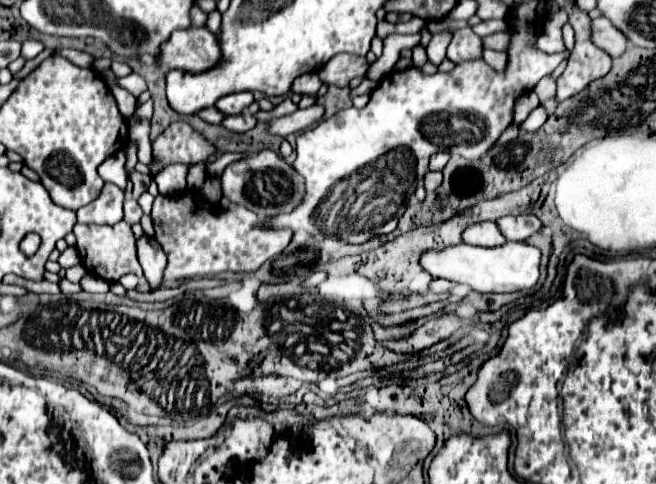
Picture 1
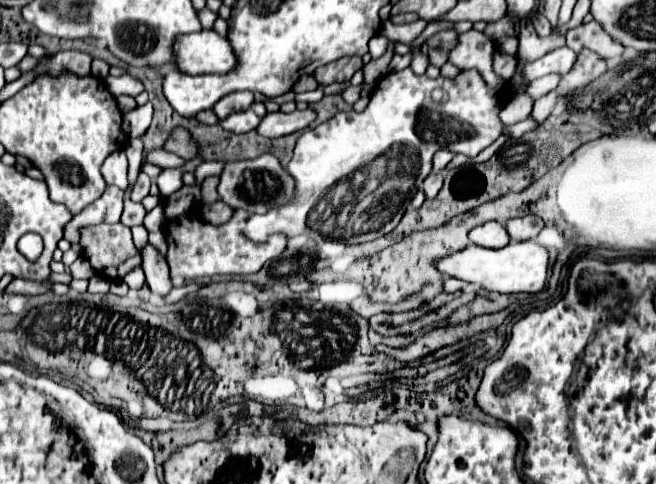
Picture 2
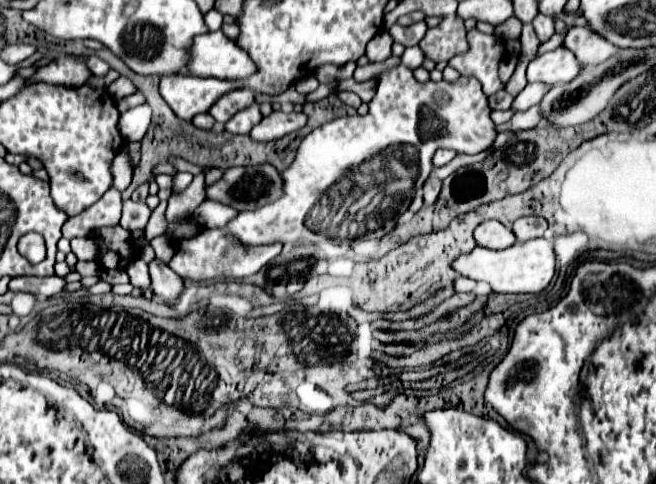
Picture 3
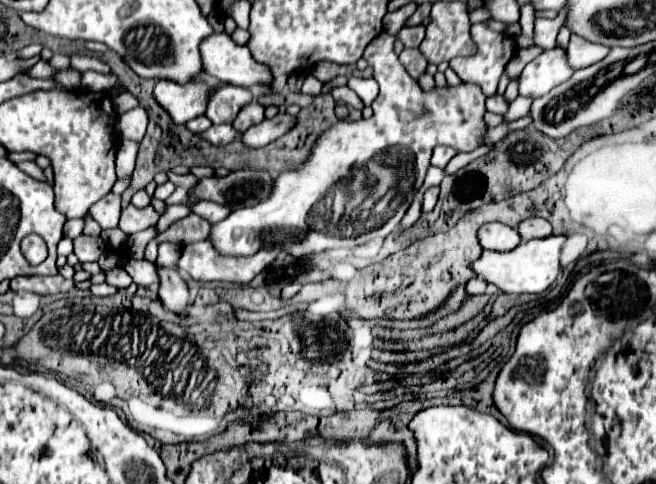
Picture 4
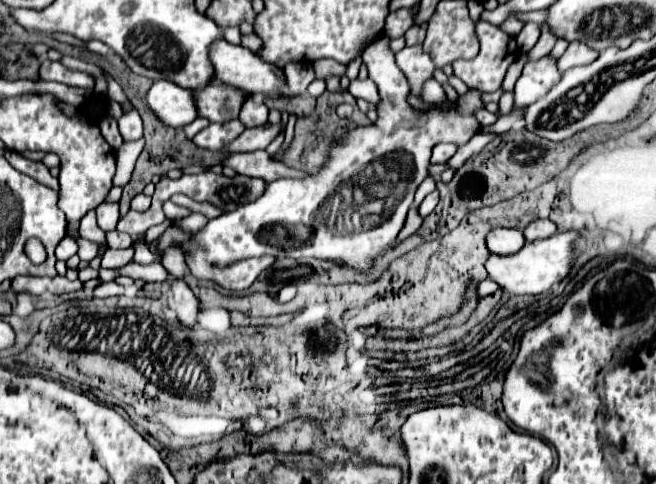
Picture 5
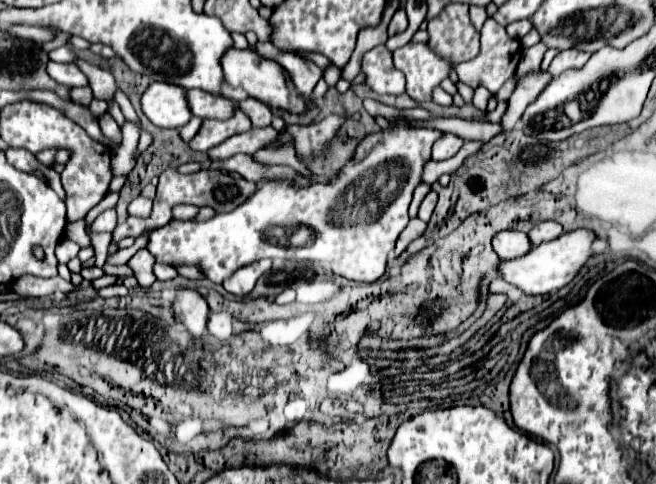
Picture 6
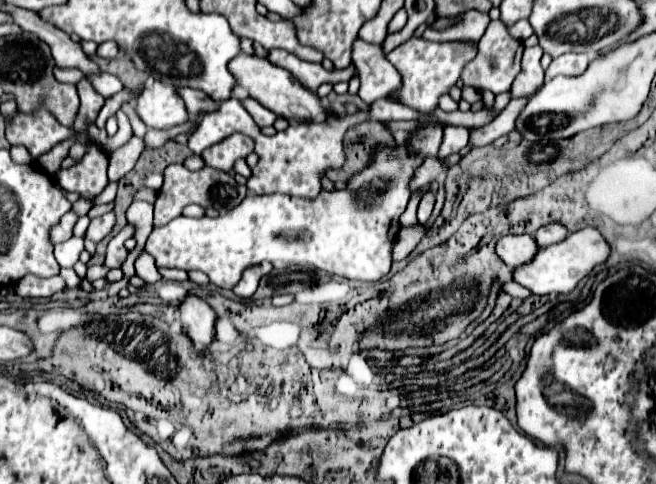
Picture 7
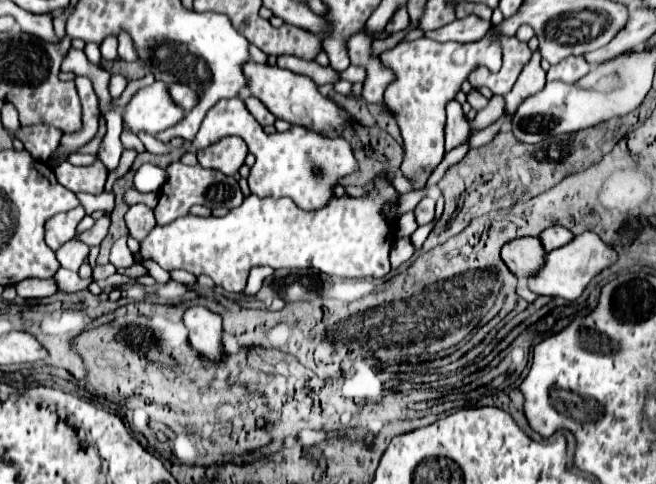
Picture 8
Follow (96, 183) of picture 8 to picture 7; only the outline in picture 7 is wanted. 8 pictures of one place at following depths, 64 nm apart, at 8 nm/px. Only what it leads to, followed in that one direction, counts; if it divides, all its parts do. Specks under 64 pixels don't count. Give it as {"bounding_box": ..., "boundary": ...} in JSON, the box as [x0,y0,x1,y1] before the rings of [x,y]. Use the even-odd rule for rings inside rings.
{"bounding_box":[56,134,108,216],"boundary":[[[80,134],[78,140],[86,144],[86,154],[74,166],[60,170],[56,178],[66,192],[80,194],[80,198],[72,204],[72,212],[76,212],[78,216],[84,216],[94,206],[92,204],[94,198],[108,184],[108,176],[106,176],[108,154],[84,134]]]}

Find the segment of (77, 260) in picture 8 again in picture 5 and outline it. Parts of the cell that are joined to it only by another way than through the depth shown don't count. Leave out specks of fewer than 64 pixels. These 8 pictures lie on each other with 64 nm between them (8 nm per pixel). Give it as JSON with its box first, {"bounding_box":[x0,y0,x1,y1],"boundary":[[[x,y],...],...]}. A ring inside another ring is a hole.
{"bounding_box":[56,236,78,260],"boundary":[[[66,236],[66,238],[58,244],[58,248],[56,248],[56,258],[58,258],[58,260],[68,260],[70,256],[76,254],[76,250],[78,250],[76,240],[70,238],[70,236]]]}

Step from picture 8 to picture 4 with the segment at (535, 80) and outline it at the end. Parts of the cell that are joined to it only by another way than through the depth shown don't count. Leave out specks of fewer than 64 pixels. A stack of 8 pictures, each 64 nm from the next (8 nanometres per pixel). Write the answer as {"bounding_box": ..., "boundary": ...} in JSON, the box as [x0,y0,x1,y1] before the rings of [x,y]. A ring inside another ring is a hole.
{"bounding_box":[534,7,567,50],"boundary":[[[563,7],[554,20],[536,18],[536,22],[534,22],[534,42],[536,42],[536,46],[540,46],[544,50],[550,50],[550,48],[556,46],[556,34],[558,34],[560,26],[564,24],[566,14],[567,7]]]}

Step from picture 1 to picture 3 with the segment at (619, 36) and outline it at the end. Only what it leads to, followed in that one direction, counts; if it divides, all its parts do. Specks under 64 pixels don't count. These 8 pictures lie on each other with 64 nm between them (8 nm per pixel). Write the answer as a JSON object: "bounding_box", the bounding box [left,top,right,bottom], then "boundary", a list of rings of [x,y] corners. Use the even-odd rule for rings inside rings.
{"bounding_box":[564,28,620,64],"boundary":[[[572,28],[566,38],[564,38],[564,46],[570,48],[572,52],[576,52],[576,58],[582,64],[600,64],[608,58],[612,58],[614,54],[618,54],[620,48],[616,48],[614,44],[610,44],[608,40],[604,40],[604,36],[600,36],[598,32],[594,32],[592,28]]]}

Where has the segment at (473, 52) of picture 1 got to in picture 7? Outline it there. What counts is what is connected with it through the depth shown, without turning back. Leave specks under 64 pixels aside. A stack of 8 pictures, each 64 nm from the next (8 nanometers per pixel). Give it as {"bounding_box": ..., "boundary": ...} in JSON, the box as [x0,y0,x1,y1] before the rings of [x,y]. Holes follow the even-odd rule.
{"bounding_box":[460,20,524,94],"boundary":[[[490,20],[484,36],[480,38],[478,42],[478,54],[474,60],[470,60],[466,66],[464,66],[464,72],[460,76],[460,80],[466,84],[466,86],[472,86],[476,90],[490,90],[494,94],[500,94],[500,92],[506,92],[510,90],[512,86],[512,80],[516,78],[516,74],[520,72],[520,60],[522,60],[522,52],[524,52],[524,46],[522,42],[514,40],[510,34],[508,34],[508,28],[504,24],[500,24],[500,20]]]}

